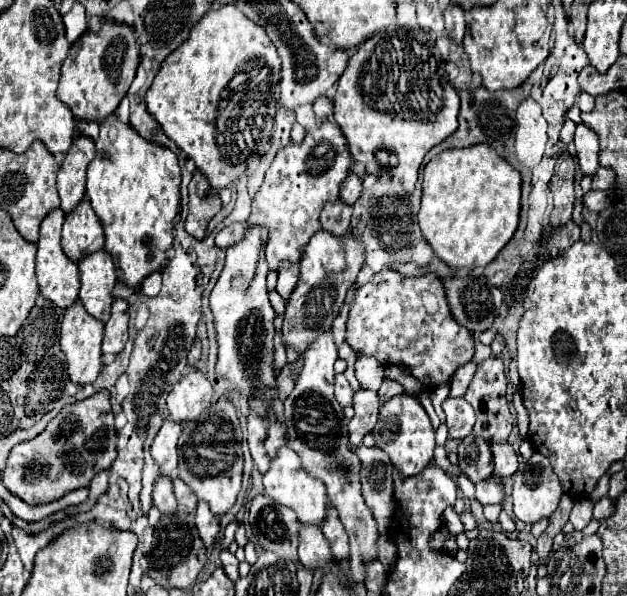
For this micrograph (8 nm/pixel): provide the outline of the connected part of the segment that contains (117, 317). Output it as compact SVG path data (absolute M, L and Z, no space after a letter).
M115 299L111 319L105 323L103 337L103 353L119 353L127 343L127 327L129 327L129 303L123 299Z

